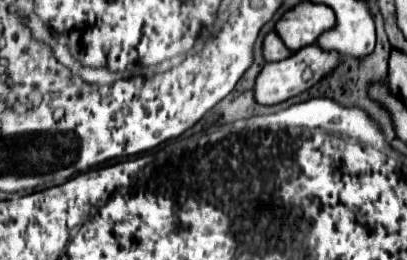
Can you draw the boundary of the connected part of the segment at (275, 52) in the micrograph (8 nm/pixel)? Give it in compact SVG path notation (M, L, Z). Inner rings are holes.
M269 32L263 40L263 58L265 62L277 62L277 60L285 60L291 54L291 50L285 48L285 44L281 42L281 38L275 32Z

